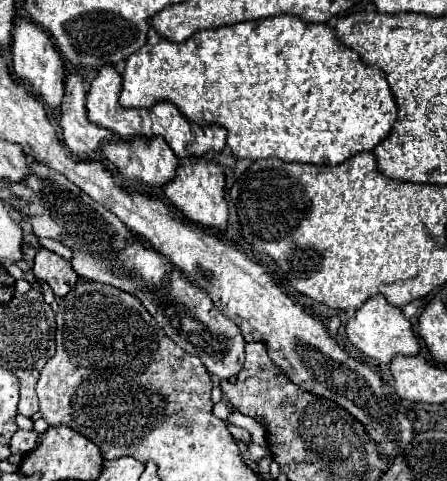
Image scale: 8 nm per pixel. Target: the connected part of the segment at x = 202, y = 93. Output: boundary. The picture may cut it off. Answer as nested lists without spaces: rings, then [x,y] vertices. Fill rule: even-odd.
[[[273,16],[273,18],[261,18],[261,20],[251,20],[251,22],[239,22],[233,26],[223,26],[219,30],[201,30],[195,32],[191,38],[185,42],[171,42],[171,40],[159,40],[155,46],[147,44],[135,54],[127,58],[127,66],[123,70],[123,90],[119,96],[119,104],[125,108],[151,108],[153,104],[169,100],[173,102],[189,122],[197,122],[201,126],[205,124],[221,124],[227,128],[227,146],[237,158],[251,158],[251,160],[261,160],[261,158],[281,158],[287,162],[307,162],[307,164],[317,164],[317,166],[337,166],[345,162],[347,158],[369,152],[373,150],[387,134],[393,130],[395,120],[397,120],[397,104],[391,94],[391,88],[387,84],[385,72],[377,66],[369,66],[361,60],[361,56],[347,48],[341,40],[337,40],[335,30],[329,24],[313,24],[305,22],[299,16]]]

